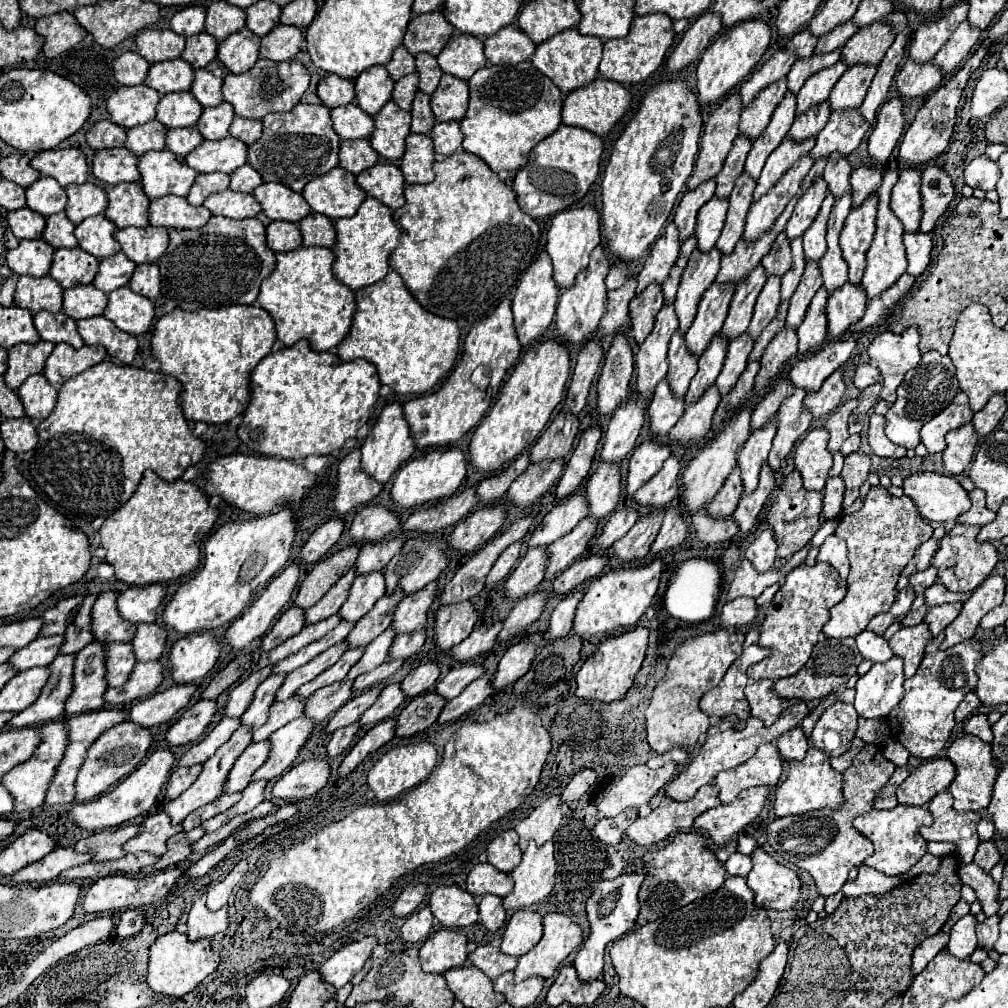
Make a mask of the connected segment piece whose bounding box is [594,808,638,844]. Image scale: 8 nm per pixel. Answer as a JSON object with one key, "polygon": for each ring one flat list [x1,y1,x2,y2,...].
{"polygon":[[628,808,616,818,604,818,594,826,594,834,604,842,604,844,618,844,622,836,626,834,626,828,638,818,638,808]]}

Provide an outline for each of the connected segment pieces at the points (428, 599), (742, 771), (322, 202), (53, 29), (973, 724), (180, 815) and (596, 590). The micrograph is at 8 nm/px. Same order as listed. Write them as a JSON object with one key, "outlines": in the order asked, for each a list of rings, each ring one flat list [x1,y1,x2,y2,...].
{"outlines":[[[436,582,428,584,420,592,414,592,412,596,406,596,394,610,394,622,390,624,390,628,396,634,410,634,422,628,428,616,428,608,434,600,434,594,436,594]],[[762,744,756,754,734,770,724,770,716,776,714,786,722,802,734,802,736,796,752,786,776,786,782,776,782,758,774,744]],[[340,166,326,172,324,176,310,180,304,186,302,196,314,212,332,220,354,216,358,206,368,198,362,188,358,188,356,176]],[[58,12,54,16,38,18,36,32,46,38,42,52,48,58,60,56,66,48,74,48,88,34,76,20,72,12]],[[974,714,966,720,966,726,964,726,964,734,972,734,972,736,978,736,982,738,984,742,992,742,992,730,990,730,990,724,986,720,984,714]],[[238,728,238,730,230,736,230,740,228,740,226,744,222,744,222,748,218,748,218,752,216,752,210,760,206,760,206,764,202,764,202,772,200,772,198,780,196,780,186,792,182,792,178,798,174,798,174,800,170,800,170,802,164,802,164,804,160,806,160,810,166,812,166,814,172,818,172,824,182,824,184,818,186,818,190,812,194,812,196,808,200,808,200,806,204,806,204,804,208,804,208,802,212,802,212,800,216,800,216,798,220,796,222,784,224,784,224,780,226,780,226,776,228,776,232,764,234,764,236,758,246,750,246,746,250,744,250,738,252,738,252,732,250,732,248,728]],[[654,560,648,566,616,568,608,574,602,574,600,578,596,578,588,586,582,602,578,604,572,634,586,640,586,638,598,636,598,634,614,636,616,632,634,626,640,620,640,616,644,614,644,610,650,606,650,602,658,590,660,574,662,574,662,564,660,564,660,560]]]}

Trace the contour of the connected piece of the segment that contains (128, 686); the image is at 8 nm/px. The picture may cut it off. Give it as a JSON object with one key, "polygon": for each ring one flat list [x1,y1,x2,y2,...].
{"polygon":[[146,662,136,664,134,672,130,672,130,680,126,680,120,688,108,688,104,692,106,706,124,706,134,700,150,696,162,682,162,664,160,662]]}

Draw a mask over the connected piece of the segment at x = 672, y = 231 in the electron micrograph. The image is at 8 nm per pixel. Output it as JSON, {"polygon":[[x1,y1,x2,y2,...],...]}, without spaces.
{"polygon":[[668,224,664,228,664,234,654,242,644,268,636,276,636,280,638,280,636,294,642,294,652,282,662,286,668,280,668,274,678,260,678,252,680,252,678,230,674,224]]}

